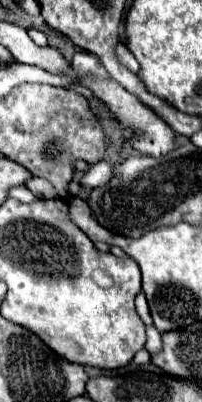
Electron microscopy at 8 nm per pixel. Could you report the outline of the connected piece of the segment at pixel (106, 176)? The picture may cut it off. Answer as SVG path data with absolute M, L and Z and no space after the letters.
M99 161L95 165L91 165L91 169L83 175L81 185L83 187L97 187L97 185L105 185L107 181L111 181L113 175L113 165L107 161Z

